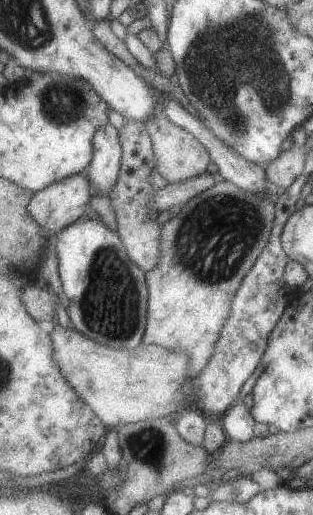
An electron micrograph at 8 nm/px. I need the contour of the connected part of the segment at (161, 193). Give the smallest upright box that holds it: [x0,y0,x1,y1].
[154,171,217,211]

